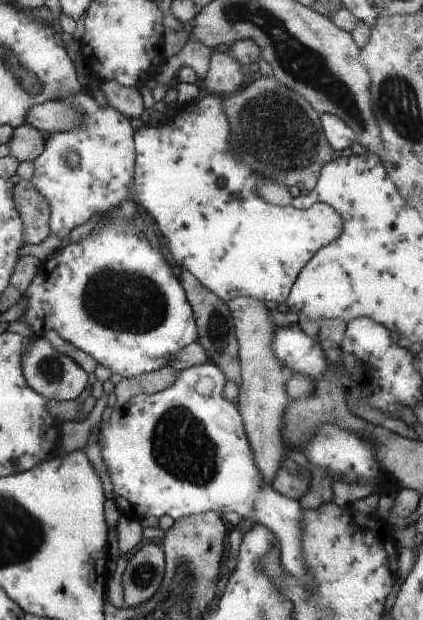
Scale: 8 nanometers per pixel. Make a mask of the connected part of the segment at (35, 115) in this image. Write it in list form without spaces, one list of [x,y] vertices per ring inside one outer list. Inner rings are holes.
[[[61,102],[33,104],[28,116],[25,116],[25,124],[48,134],[67,132],[79,124],[79,112],[75,112],[75,108],[67,108],[67,104]]]

